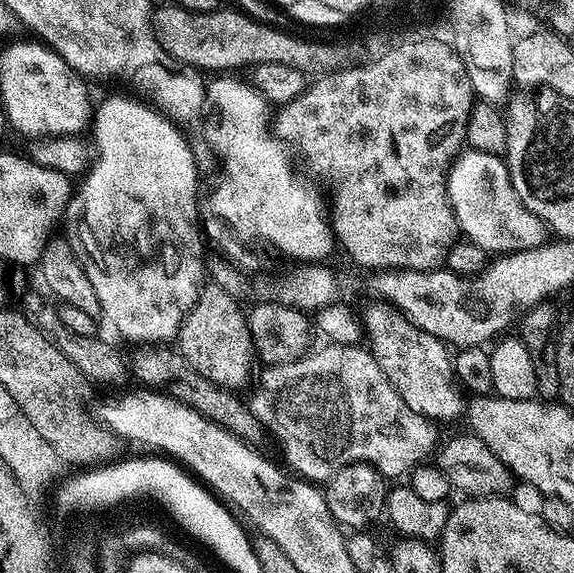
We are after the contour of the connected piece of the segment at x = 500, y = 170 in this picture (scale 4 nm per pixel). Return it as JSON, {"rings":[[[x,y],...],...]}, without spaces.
{"rings":[[[470,148],[463,151],[454,157],[447,174],[447,195],[450,198],[455,219],[458,220],[460,233],[488,254],[497,256],[513,251],[528,250],[538,245],[539,230],[541,231],[540,220],[521,204],[520,197],[512,186],[512,178],[509,176],[506,161],[498,154],[483,153]]]}

